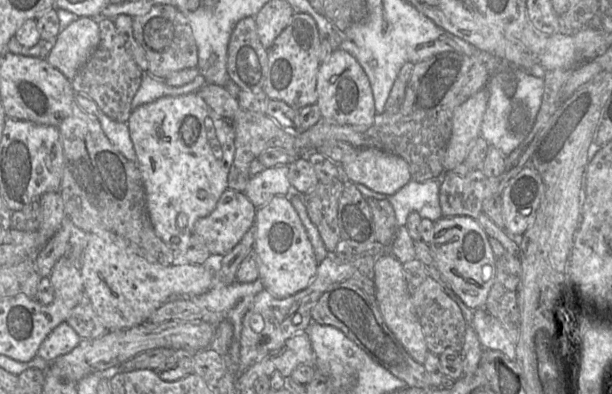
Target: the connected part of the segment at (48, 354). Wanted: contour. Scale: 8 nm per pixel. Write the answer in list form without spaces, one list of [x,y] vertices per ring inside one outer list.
[[[63,322],[43,341],[36,356],[52,363],[71,352],[81,340],[76,331],[67,322]]]

